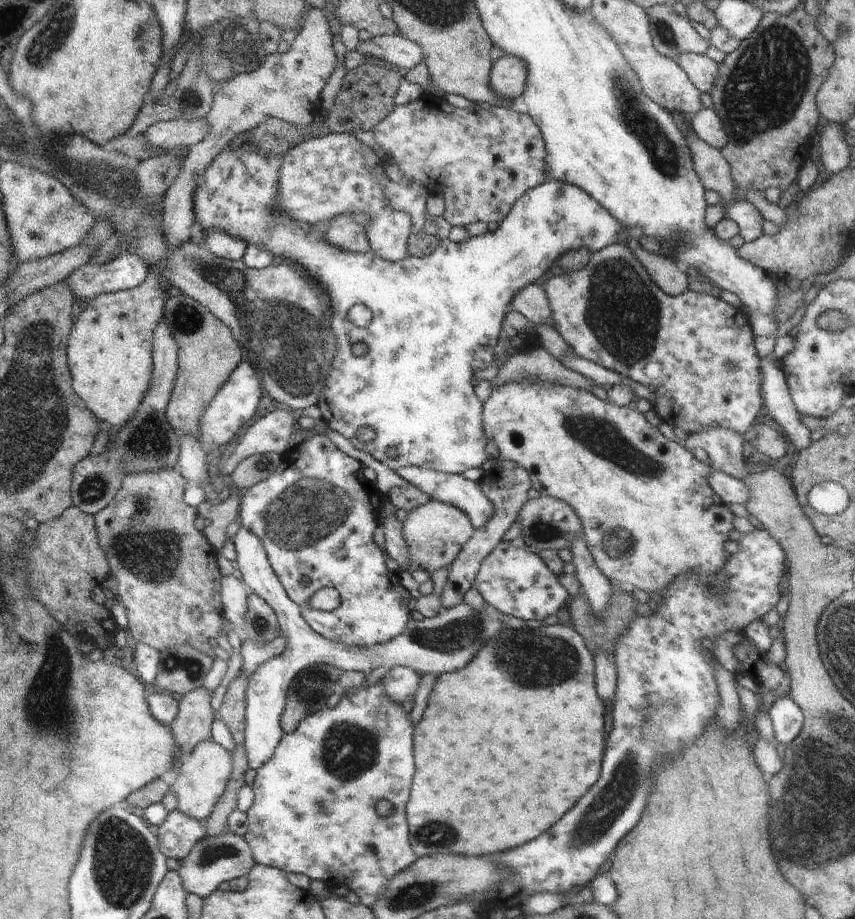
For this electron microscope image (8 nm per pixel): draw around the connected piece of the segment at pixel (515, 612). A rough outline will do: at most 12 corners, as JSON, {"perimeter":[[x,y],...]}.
{"perimeter":[[498,546],[471,587],[504,615],[544,620],[568,598],[529,548]]}

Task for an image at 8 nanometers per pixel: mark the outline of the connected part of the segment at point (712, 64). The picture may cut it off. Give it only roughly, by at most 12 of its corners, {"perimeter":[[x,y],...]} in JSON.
{"perimeter":[[684,53],[677,63],[700,92],[709,93],[719,65],[706,54]]}

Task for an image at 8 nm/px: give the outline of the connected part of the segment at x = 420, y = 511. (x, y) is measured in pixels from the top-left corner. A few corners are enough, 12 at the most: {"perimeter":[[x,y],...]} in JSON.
{"perimeter":[[436,499],[402,524],[408,572],[449,568],[475,531]]}

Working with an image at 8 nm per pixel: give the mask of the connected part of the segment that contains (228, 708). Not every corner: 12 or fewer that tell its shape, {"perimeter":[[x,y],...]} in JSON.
{"perimeter":[[240,673],[224,696],[219,718],[236,745],[245,741],[245,690]]}

